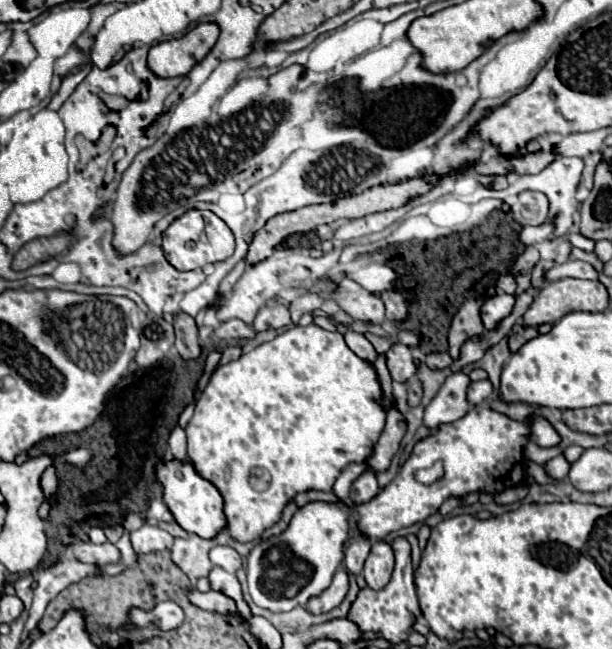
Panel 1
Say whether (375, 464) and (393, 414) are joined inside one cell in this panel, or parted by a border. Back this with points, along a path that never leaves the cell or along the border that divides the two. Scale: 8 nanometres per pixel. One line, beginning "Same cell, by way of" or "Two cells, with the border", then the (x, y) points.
Same cell, by way of (388, 441)

